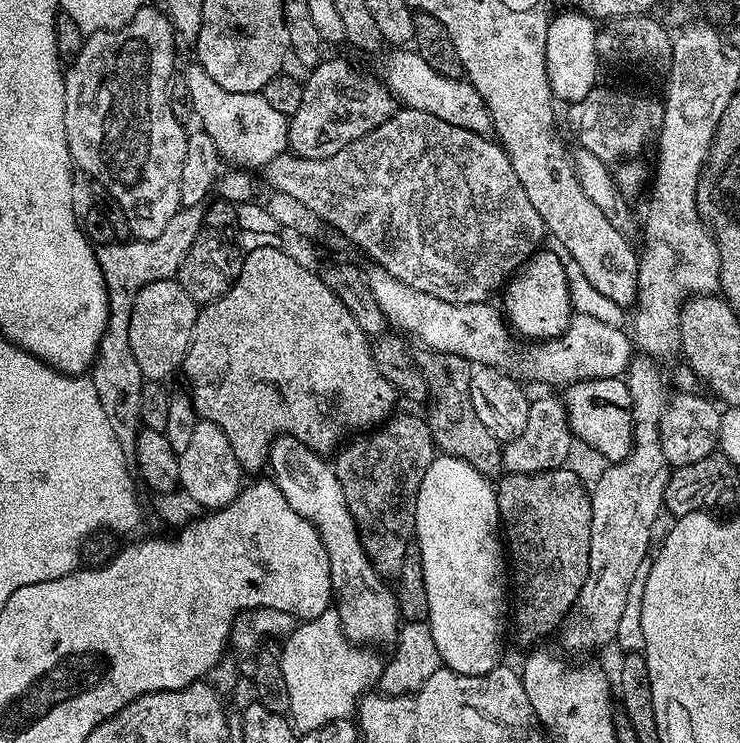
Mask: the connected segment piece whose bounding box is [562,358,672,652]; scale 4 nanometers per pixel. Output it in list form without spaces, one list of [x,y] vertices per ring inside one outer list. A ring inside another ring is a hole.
[[[633,359],[626,383],[631,400],[632,448],[626,459],[607,465],[590,490],[588,577],[570,619],[562,628],[564,644],[572,652],[592,652],[615,641],[618,622],[626,607],[626,594],[630,594],[630,582],[634,582],[634,574],[641,572],[642,565],[649,559],[653,547],[652,526],[662,514],[666,482],[672,473],[659,441],[658,428],[668,404],[668,393],[659,370],[646,360]]]

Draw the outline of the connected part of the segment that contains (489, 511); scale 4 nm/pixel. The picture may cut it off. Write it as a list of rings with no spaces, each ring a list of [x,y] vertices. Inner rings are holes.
[[[437,455],[430,462],[430,470],[426,470],[426,478],[422,478],[422,486],[418,490],[416,499],[416,530],[414,542],[420,547],[422,570],[426,578],[426,598],[428,599],[428,619],[426,621],[434,634],[434,642],[438,645],[441,665],[456,672],[459,676],[485,676],[490,670],[501,667],[500,651],[504,648],[504,580],[506,584],[506,548],[502,543],[502,529],[500,526],[500,511],[496,501],[496,488],[489,477],[478,474],[470,462],[462,462],[462,458]]]

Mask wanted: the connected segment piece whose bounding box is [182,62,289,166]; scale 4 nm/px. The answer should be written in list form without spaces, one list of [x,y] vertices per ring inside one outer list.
[[[195,62],[189,64],[188,69],[183,69],[182,75],[186,78],[186,86],[190,86],[190,102],[192,103],[195,119],[197,121],[200,119],[199,127],[208,132],[210,138],[214,138],[221,157],[228,159],[229,156],[232,160],[238,160],[246,164],[267,166],[271,160],[285,155],[289,151],[289,117],[278,114],[278,110],[274,110],[274,106],[270,106],[270,102],[266,102],[264,95],[258,92],[222,90],[222,86],[218,86],[218,82],[214,82],[214,78],[210,78],[210,74],[206,74],[206,70],[201,64]]]

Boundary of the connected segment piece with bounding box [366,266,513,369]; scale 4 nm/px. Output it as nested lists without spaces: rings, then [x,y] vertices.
[[[372,266],[369,269],[366,277],[370,294],[374,294],[374,302],[378,302],[389,325],[396,327],[397,324],[401,328],[397,328],[401,333],[407,334],[413,341],[421,340],[424,343],[423,347],[433,352],[465,356],[473,366],[503,369],[509,367],[508,363],[512,360],[513,333],[497,305],[495,308],[492,302],[442,302],[442,298],[434,298],[422,290],[414,290],[414,286],[406,286],[406,282],[394,278],[394,274],[390,274],[385,268]]]

